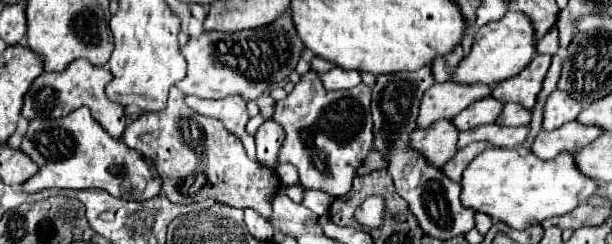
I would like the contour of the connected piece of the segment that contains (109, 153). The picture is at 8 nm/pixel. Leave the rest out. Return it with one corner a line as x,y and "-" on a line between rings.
86,106
64,118
30,120
20,150
38,164
38,172
22,184
26,194
46,188
102,188
112,196
128,200
148,200
160,194
160,176
152,170
148,160
104,132

